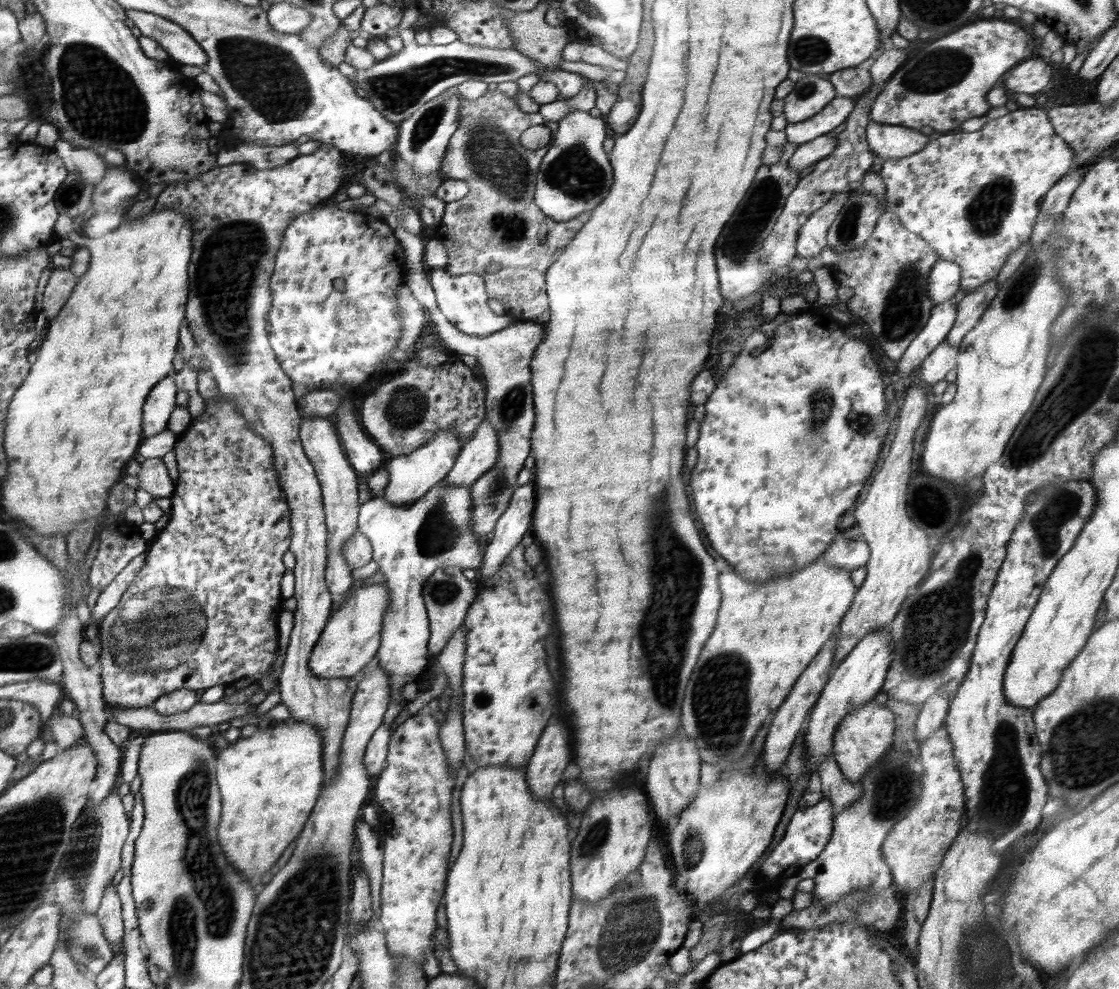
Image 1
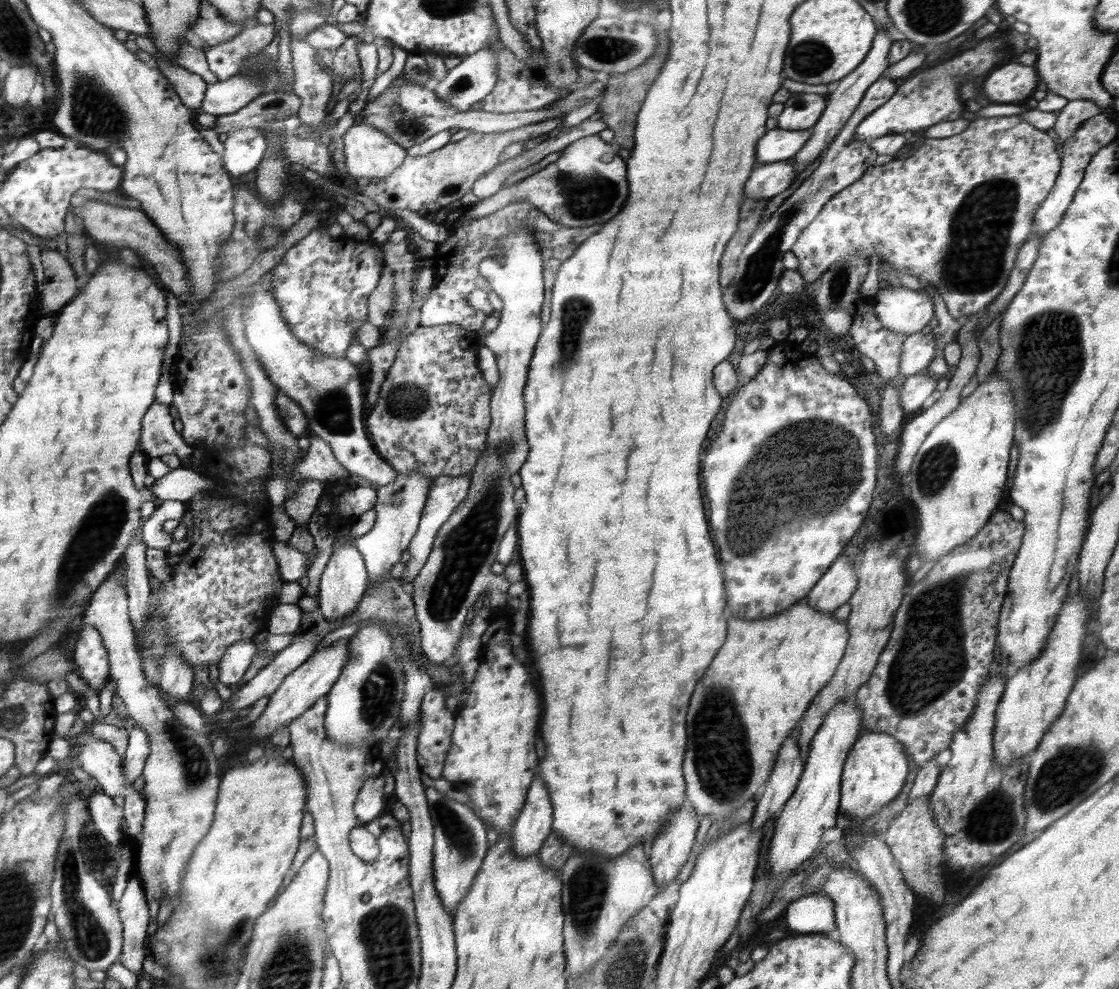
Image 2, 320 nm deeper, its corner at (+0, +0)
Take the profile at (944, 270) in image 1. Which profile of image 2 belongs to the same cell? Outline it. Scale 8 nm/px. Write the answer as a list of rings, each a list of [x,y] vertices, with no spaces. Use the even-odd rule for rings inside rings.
[[[900,287],[879,289],[873,300],[874,311],[885,328],[913,335],[934,318],[934,303],[924,289]]]

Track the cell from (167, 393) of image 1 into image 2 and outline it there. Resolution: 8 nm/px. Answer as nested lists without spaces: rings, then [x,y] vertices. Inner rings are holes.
[[[155,402],[146,412],[142,424],[144,426],[142,427],[141,447],[148,457],[174,453],[181,460],[182,466],[187,468],[194,448],[186,444],[181,433],[174,428],[170,405]]]

